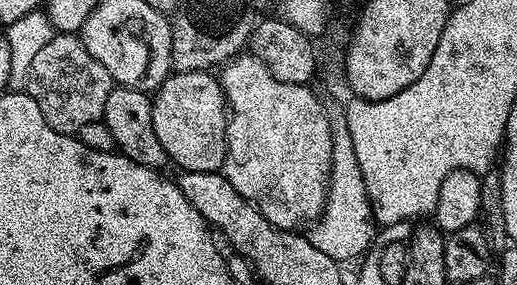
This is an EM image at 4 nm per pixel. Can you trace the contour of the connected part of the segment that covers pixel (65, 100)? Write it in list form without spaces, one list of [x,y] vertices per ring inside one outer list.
[[[57,33],[43,50],[31,61],[31,69],[27,73],[24,90],[39,105],[39,113],[55,129],[64,135],[76,136],[83,125],[91,125],[91,121],[102,121],[107,97],[114,89],[111,73],[87,53],[83,41],[73,33]]]

